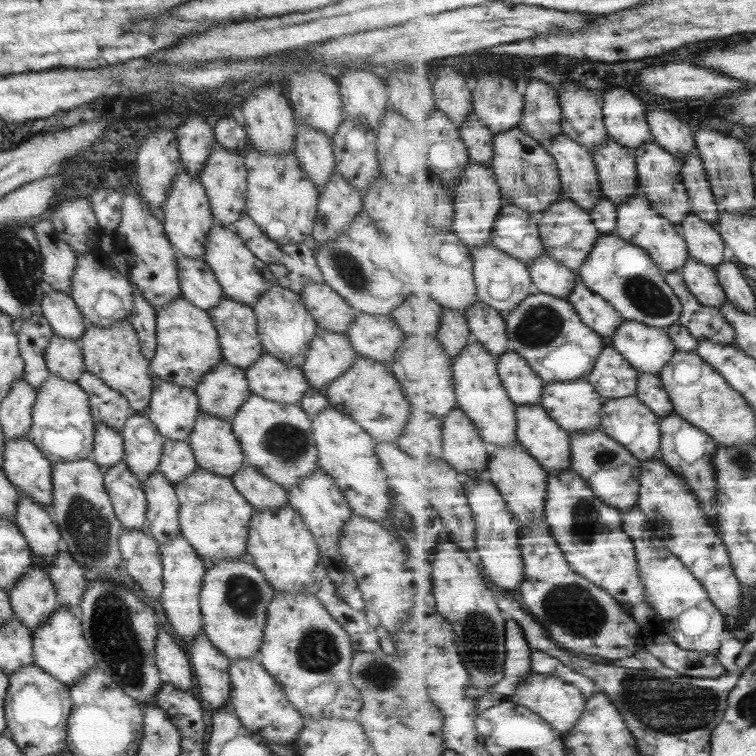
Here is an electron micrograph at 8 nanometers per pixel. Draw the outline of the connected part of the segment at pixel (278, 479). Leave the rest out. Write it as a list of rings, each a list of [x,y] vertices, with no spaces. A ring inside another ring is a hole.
[[[251,393],[238,409],[231,425],[244,452],[243,465],[256,467],[266,478],[286,491],[310,476],[318,466],[318,450],[311,419],[299,404],[280,404]]]

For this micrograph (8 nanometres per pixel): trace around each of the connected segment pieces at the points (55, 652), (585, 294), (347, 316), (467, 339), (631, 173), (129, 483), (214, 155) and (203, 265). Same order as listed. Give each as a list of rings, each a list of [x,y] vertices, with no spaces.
[[[59,605],[50,618],[33,633],[33,664],[71,687],[87,673],[87,670],[96,665],[93,651],[82,633],[81,621],[76,610],[70,609],[70,606]]]
[[[580,281],[577,284],[569,301],[577,308],[582,320],[608,343],[611,343],[618,329],[624,325],[625,318],[619,310],[605,296],[598,294],[584,282]]]
[[[311,280],[300,296],[318,327],[334,333],[347,333],[356,311],[333,288]]]
[[[447,307],[437,336],[454,362],[468,349],[474,338],[467,316],[460,313],[460,310]]]
[[[616,139],[597,146],[593,152],[601,174],[603,192],[619,207],[637,196],[641,181],[637,161],[637,151],[622,146]]]
[[[123,461],[103,471],[104,488],[123,528],[146,527],[147,498],[139,480]]]
[[[216,143],[213,145],[211,155],[206,160],[198,179],[204,185],[209,198],[209,205],[215,221],[222,226],[234,228],[234,223],[245,212],[247,199],[247,170],[245,158],[242,154],[235,154]]]
[[[178,258],[177,273],[181,296],[202,311],[212,311],[223,299],[222,287],[206,261]]]

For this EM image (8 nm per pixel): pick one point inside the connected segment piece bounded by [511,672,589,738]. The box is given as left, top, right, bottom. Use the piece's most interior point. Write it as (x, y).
(563, 704)

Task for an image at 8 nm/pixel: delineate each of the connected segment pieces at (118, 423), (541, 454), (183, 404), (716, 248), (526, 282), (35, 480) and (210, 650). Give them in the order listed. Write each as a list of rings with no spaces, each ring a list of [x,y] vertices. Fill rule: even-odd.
[[[89,370],[82,372],[77,384],[89,397],[93,420],[103,422],[121,433],[125,422],[134,413],[127,398],[108,387],[102,379],[98,379]]]
[[[518,404],[517,415],[520,441],[549,474],[573,469],[573,436],[554,420],[546,407],[542,404]]]
[[[154,377],[152,380],[152,395],[146,410],[147,417],[166,439],[188,442],[188,435],[192,432],[200,411],[195,391],[167,381],[160,381]]]
[[[695,212],[689,214],[681,226],[681,231],[689,244],[690,254],[704,264],[721,266],[731,254],[718,224],[710,224]]]
[[[493,243],[473,250],[475,260],[475,276],[480,300],[494,308],[508,314],[516,310],[535,289],[535,282],[531,273],[530,264],[504,252]]]
[[[27,434],[6,440],[3,471],[18,492],[50,510],[53,504],[52,462]]]
[[[204,630],[195,636],[188,655],[195,676],[194,690],[207,714],[221,706],[227,706],[231,691],[228,672],[231,660],[207,639]]]

